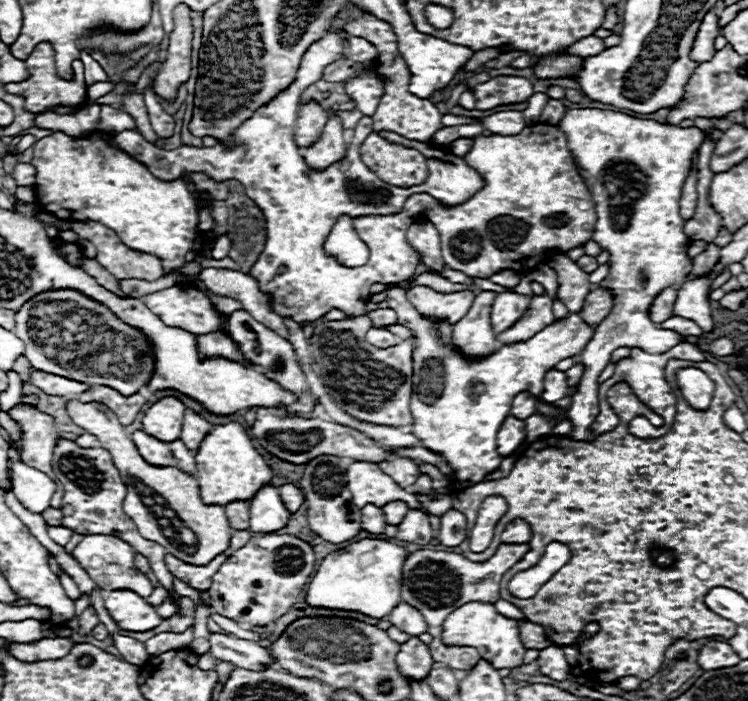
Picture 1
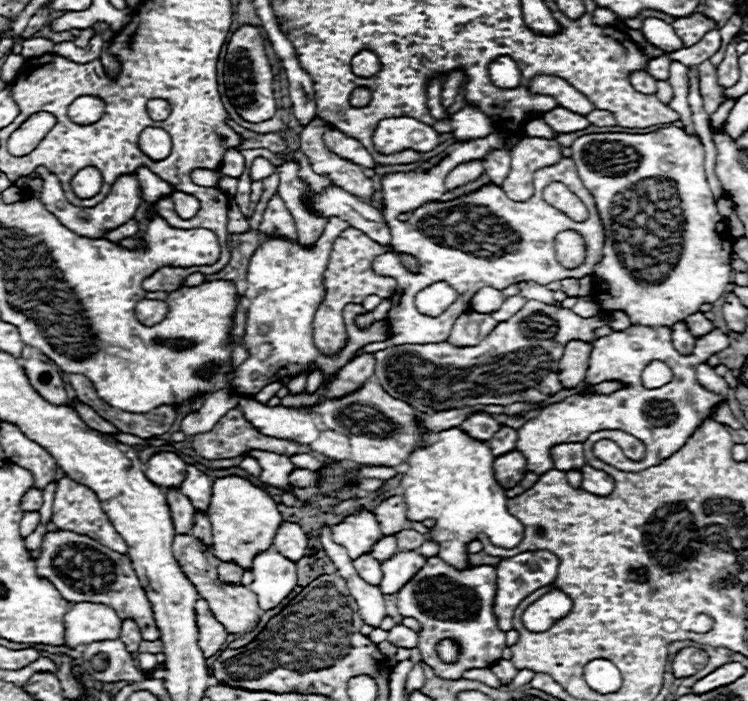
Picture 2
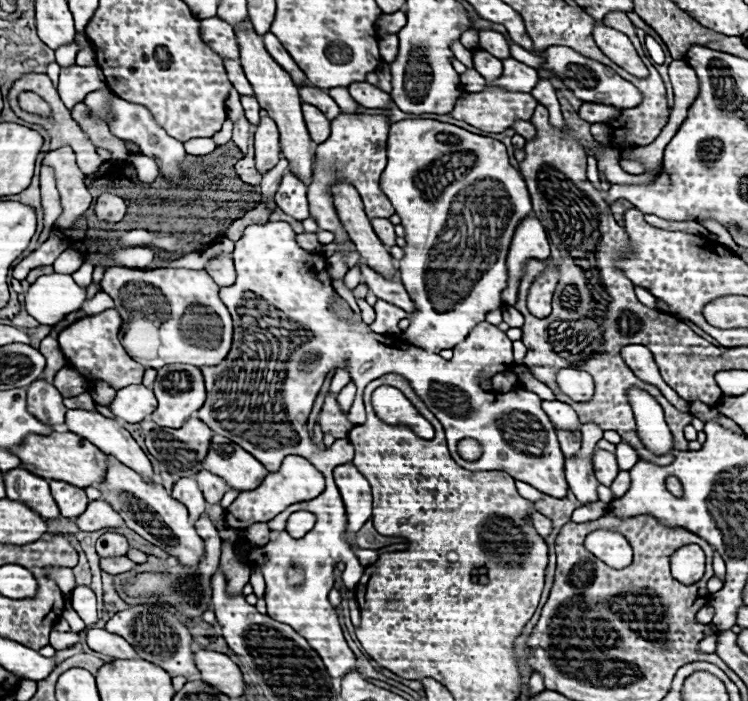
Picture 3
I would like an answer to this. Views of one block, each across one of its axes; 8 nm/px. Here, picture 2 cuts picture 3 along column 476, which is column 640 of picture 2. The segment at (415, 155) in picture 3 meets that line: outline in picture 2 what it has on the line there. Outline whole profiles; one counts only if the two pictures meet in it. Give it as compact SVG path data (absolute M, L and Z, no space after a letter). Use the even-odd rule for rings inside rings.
M668 126L660 128L650 134L586 134L574 140L572 144L572 160L576 162L578 174L582 176L582 184L594 194L600 218L604 222L606 230L606 244L604 244L604 258L600 264L596 264L596 274L594 274L594 300L600 304L604 312L614 312L622 310L630 316L632 324L642 324L642 326L674 326L676 322L684 320L686 316L694 314L702 304L712 304L716 302L724 292L726 286L730 284L730 256L732 256L732 236L722 220L722 216L716 210L716 202L712 196L712 190L704 178L704 148L698 136L686 136L682 128Z

